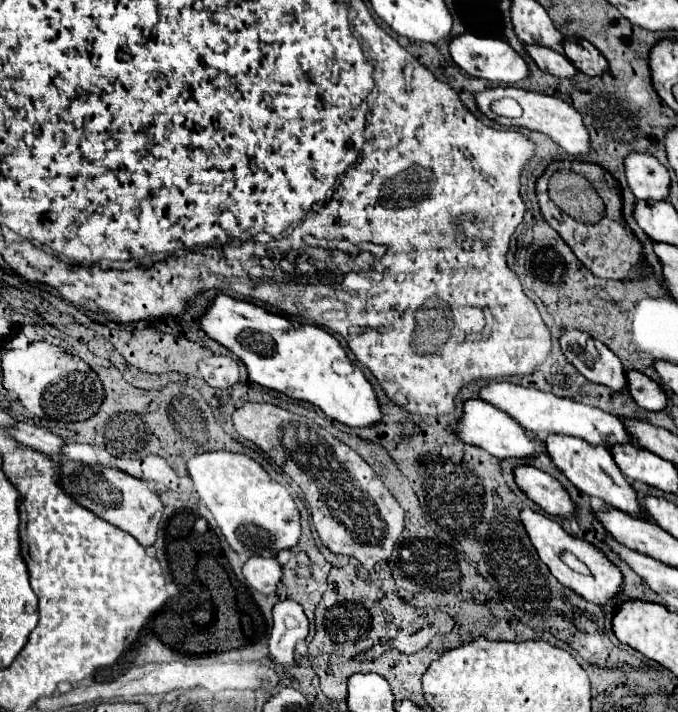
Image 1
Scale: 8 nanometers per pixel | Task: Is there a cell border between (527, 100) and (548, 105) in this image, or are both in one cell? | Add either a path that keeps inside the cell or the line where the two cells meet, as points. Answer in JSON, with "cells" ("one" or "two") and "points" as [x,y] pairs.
{"cells":"one","points":[[537,103]]}

